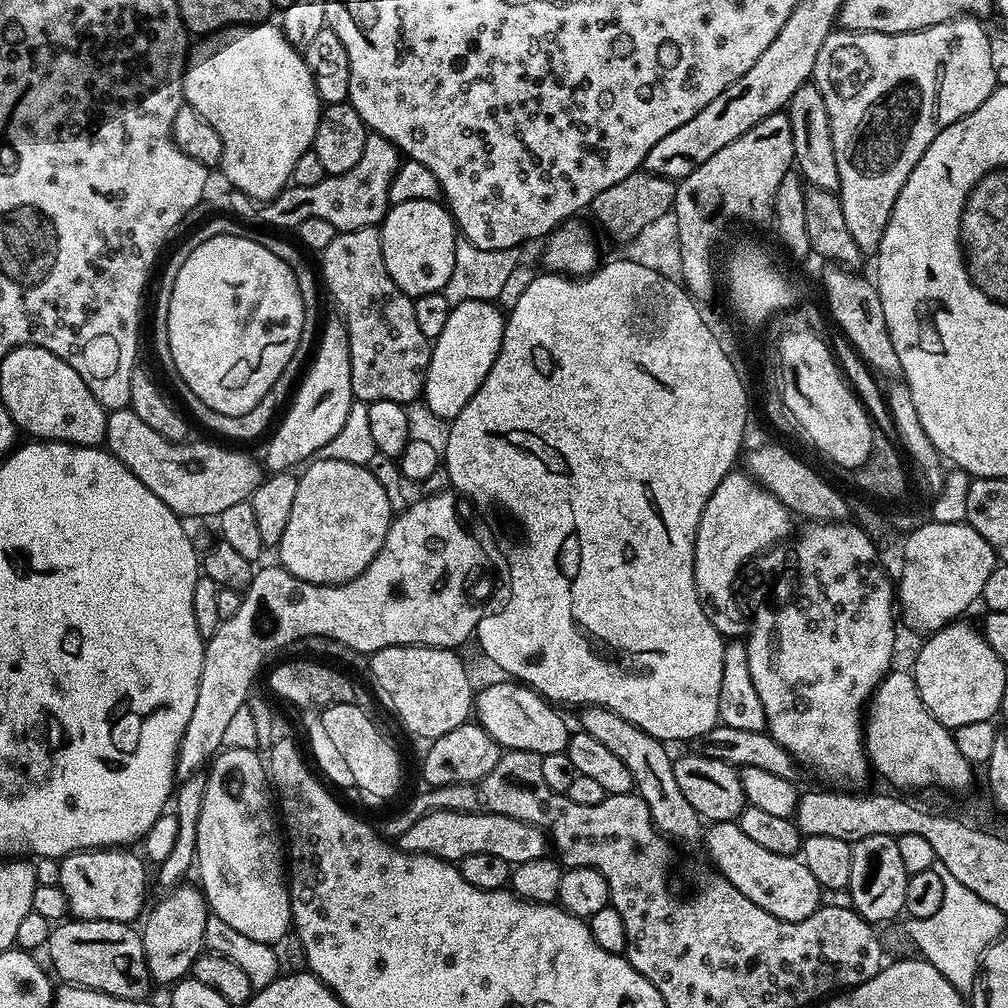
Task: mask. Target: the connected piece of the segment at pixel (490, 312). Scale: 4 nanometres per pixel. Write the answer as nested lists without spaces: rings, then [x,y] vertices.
[[[491,300],[453,304],[442,334],[438,334],[438,338],[431,341],[432,357],[426,370],[422,400],[423,403],[428,403],[428,408],[434,415],[441,416],[445,422],[455,420],[466,402],[474,398],[486,374],[490,374],[494,358],[498,358],[506,316],[496,306]]]

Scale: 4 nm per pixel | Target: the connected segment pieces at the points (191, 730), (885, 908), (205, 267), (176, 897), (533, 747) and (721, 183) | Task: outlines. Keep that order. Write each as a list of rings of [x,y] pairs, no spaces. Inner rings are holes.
[[[448,490],[416,498],[401,516],[399,513],[393,519],[386,542],[382,542],[382,550],[378,550],[370,566],[344,584],[315,584],[299,580],[283,566],[253,571],[252,581],[243,589],[238,614],[220,621],[215,634],[207,637],[198,699],[192,704],[194,710],[190,714],[190,722],[186,722],[182,742],[176,751],[176,775],[180,780],[201,771],[225,747],[226,726],[238,708],[246,704],[252,679],[259,674],[264,659],[295,640],[297,643],[305,636],[324,636],[328,640],[342,642],[358,653],[371,654],[395,644],[425,644],[428,648],[456,650],[473,639],[482,609],[479,598],[472,591],[484,576],[484,548],[464,529],[456,513],[455,499],[457,497]]]
[[[870,834],[870,838],[855,841],[850,854],[850,882],[846,889],[847,895],[852,895],[851,907],[873,926],[880,926],[883,920],[894,919],[904,912],[909,875],[906,866],[902,866],[897,837]]]
[[[251,235],[215,236],[202,242],[202,246],[198,246],[198,250],[190,250],[190,258],[186,258],[186,262],[182,262],[182,270],[179,271],[178,278],[174,281],[174,290],[170,297],[168,318],[170,354],[173,356],[173,366],[177,368],[177,377],[183,379],[186,385],[190,386],[190,390],[198,398],[202,398],[202,402],[206,402],[206,406],[210,406],[210,410],[218,410],[218,414],[230,414],[231,416],[241,416],[254,410],[254,406],[258,406],[258,402],[262,402],[266,392],[271,389],[274,382],[278,381],[278,376],[282,374],[286,364],[294,357],[294,352],[298,348],[299,339],[302,336],[303,326],[304,303],[294,270],[290,270],[288,263],[282,258],[278,258],[278,254],[270,254],[270,250],[266,250],[266,246],[259,244]]]
[[[188,882],[169,888],[163,893],[164,897],[147,913],[143,921],[142,939],[148,974],[157,985],[171,986],[178,980],[185,979],[192,971],[192,964],[196,961],[204,948],[206,922],[210,915],[208,901],[199,887],[191,888]]]
[[[501,678],[490,686],[479,689],[474,696],[475,719],[484,727],[486,734],[490,734],[490,738],[500,744],[501,749],[510,752],[526,750],[546,757],[565,751],[570,727],[559,711],[563,712],[533,688],[508,678]]]
[[[787,111],[775,112],[774,114],[770,114],[770,118],[762,118],[762,122],[758,122],[758,126],[750,126],[750,130],[746,130],[746,134],[742,134],[742,138],[734,138],[734,142],[730,142],[730,146],[722,146],[722,150],[718,150],[718,154],[713,154],[712,157],[706,158],[706,162],[702,162],[702,166],[698,166],[698,170],[694,170],[686,179],[676,184],[674,211],[678,220],[678,237],[681,243],[682,284],[697,301],[704,302],[704,299],[716,288],[716,243],[723,238],[724,231],[731,224],[764,224],[767,220],[769,223],[773,219],[772,207],[774,206],[774,194],[778,194],[778,186],[782,183],[782,178],[786,178],[786,174],[793,167],[793,154],[794,140],[792,138],[792,131],[790,130],[788,113]]]

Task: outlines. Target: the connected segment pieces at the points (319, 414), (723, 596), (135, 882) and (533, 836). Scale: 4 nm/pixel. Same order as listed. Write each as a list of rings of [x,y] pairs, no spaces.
[[[335,319],[328,325],[323,325],[314,348],[314,355],[283,413],[284,421],[282,416],[279,423],[275,425],[276,433],[274,433],[275,428],[271,433],[272,441],[269,442],[264,456],[262,455],[263,467],[269,473],[286,472],[295,469],[295,464],[303,465],[311,461],[316,452],[330,443],[342,430],[347,415],[351,412],[354,397],[350,382],[348,331],[344,328],[343,319]]]
[[[744,470],[729,472],[726,478],[722,478],[718,490],[710,494],[696,531],[694,582],[706,610],[706,618],[714,622],[721,636],[740,638],[745,635],[746,616],[740,613],[736,596],[732,593],[736,575],[748,559],[749,563],[781,543],[793,531],[791,519],[793,517],[787,506]]]
[[[105,846],[83,848],[59,857],[59,886],[68,903],[69,913],[75,919],[123,924],[132,924],[136,919],[141,919],[145,911],[144,899],[148,896],[148,872],[144,869],[145,857],[139,851],[132,851],[136,850],[128,846]]]
[[[434,810],[418,818],[410,830],[400,835],[398,847],[404,852],[421,852],[449,862],[459,862],[470,854],[494,854],[498,858],[506,858],[508,865],[515,866],[549,855],[550,841],[538,826],[506,814]]]

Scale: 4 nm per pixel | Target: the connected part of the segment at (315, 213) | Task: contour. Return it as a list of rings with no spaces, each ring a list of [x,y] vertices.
[[[370,134],[366,138],[366,150],[362,150],[362,158],[358,158],[358,163],[354,166],[350,166],[350,170],[346,170],[342,174],[338,174],[337,176],[325,175],[324,180],[322,182],[318,182],[318,186],[298,186],[297,184],[292,184],[291,186],[284,189],[284,191],[279,192],[279,194],[273,198],[273,200],[251,200],[249,196],[246,194],[242,194],[241,192],[232,190],[229,191],[228,196],[228,204],[233,208],[234,211],[237,212],[235,215],[239,217],[241,221],[249,222],[248,220],[253,220],[254,223],[260,224],[256,226],[267,226],[272,230],[284,230],[280,228],[288,228],[288,230],[295,230],[302,222],[306,222],[306,218],[326,218],[326,222],[330,222],[333,226],[336,227],[337,232],[349,232],[350,230],[358,230],[359,228],[371,228],[373,226],[379,225],[380,221],[384,219],[384,215],[387,214],[389,210],[389,202],[388,202],[388,191],[390,190],[390,182],[394,178],[394,174],[397,170],[400,169],[402,163],[402,153],[399,148],[396,147],[395,144],[391,144],[386,138],[382,138],[381,136],[377,136],[375,134]]]

